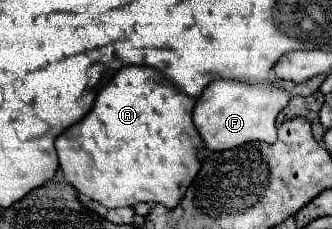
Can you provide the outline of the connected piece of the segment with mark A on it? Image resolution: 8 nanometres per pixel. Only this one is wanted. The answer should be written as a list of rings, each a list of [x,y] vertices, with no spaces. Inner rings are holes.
[[[128,66],[120,70],[96,94],[92,110],[56,138],[66,182],[106,208],[134,206],[138,202],[174,208],[204,158],[204,144],[192,122],[194,104],[194,98],[164,84],[152,68]]]

